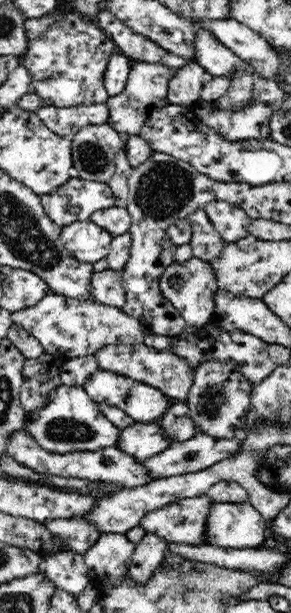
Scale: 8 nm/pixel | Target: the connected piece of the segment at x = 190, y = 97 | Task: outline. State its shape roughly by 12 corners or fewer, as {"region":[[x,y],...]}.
{"region":[[197,62],[176,68],[167,102],[201,100],[208,75]]}

